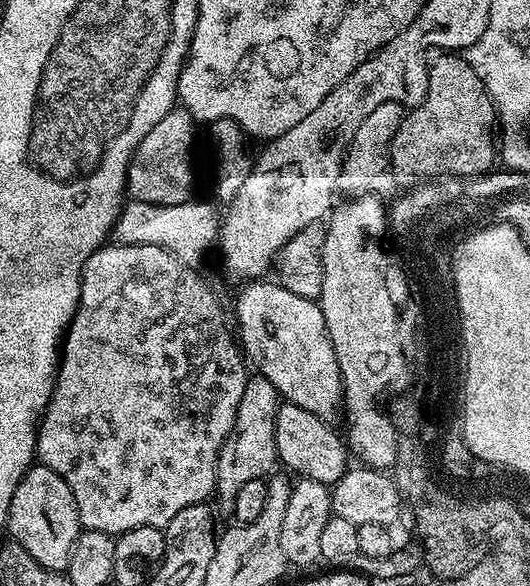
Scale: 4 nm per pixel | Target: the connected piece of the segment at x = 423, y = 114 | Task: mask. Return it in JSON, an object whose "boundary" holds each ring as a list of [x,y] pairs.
{"boundary":[[[442,53],[438,60],[430,67],[430,76],[425,76],[424,86],[426,96],[419,107],[407,110],[402,116],[400,129],[396,129],[396,137],[390,143],[390,167],[392,175],[395,175],[402,183],[418,183],[421,179],[438,179],[441,175],[458,175],[457,177],[467,177],[475,175],[485,175],[496,163],[496,108],[494,102],[490,100],[490,94],[484,89],[480,77],[476,77],[473,69],[466,64],[465,58],[458,53]]]}

